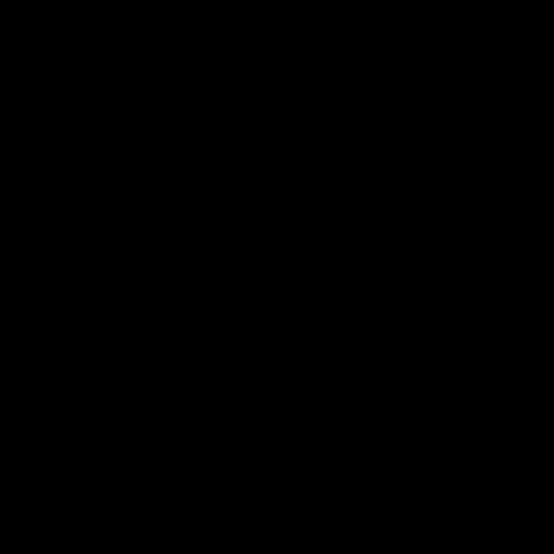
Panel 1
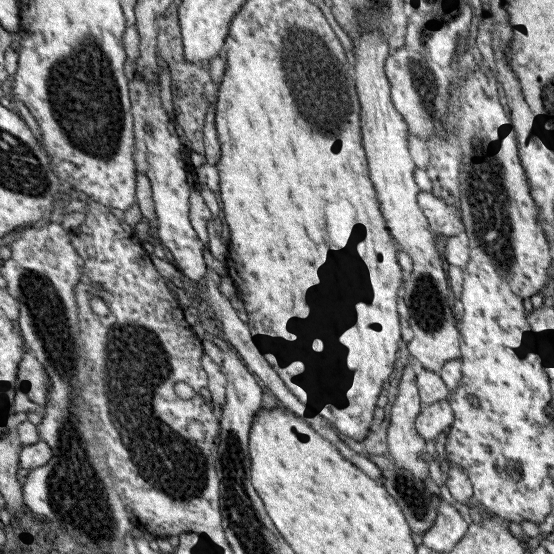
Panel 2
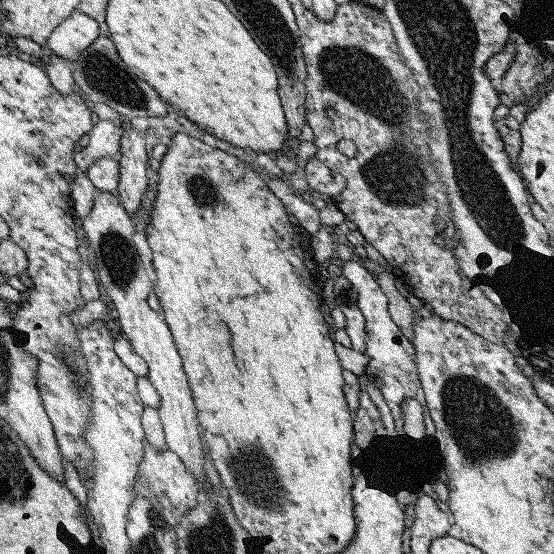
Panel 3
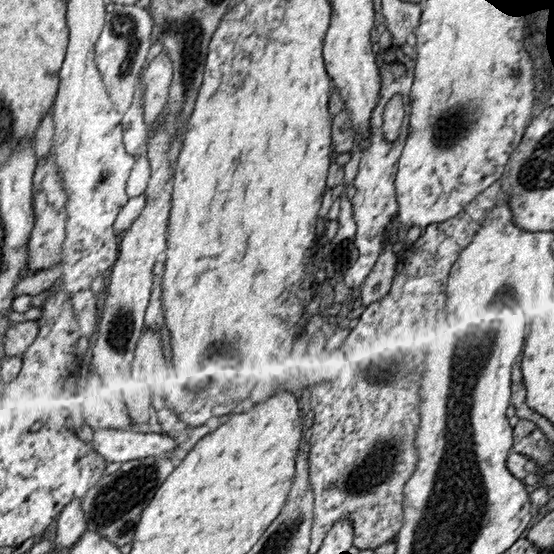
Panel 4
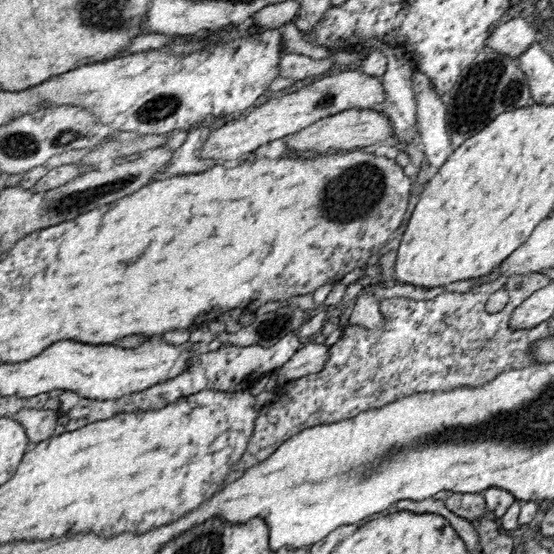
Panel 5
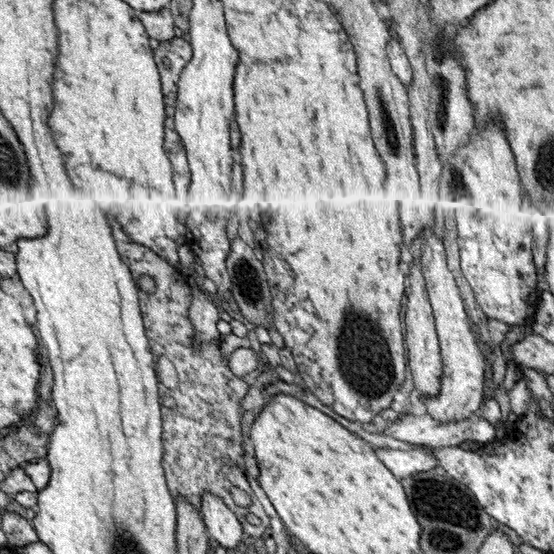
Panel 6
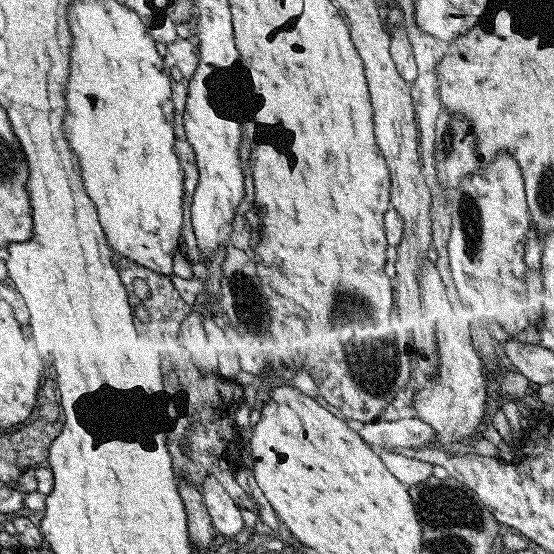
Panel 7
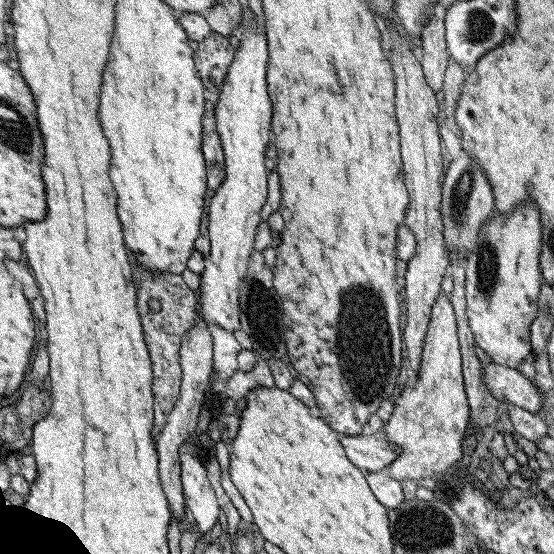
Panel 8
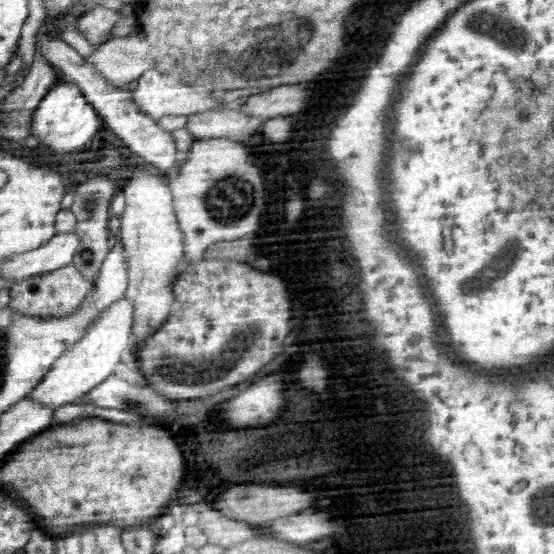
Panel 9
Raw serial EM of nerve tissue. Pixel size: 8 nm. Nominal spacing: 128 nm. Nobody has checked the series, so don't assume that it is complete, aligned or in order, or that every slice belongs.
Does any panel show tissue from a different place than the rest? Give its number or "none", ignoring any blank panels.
9

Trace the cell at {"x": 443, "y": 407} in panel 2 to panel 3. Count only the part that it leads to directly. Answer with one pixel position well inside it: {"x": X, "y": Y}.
{"x": 104, "y": 141}

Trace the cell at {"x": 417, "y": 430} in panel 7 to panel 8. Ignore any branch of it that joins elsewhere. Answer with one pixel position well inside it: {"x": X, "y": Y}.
{"x": 373, "y": 453}

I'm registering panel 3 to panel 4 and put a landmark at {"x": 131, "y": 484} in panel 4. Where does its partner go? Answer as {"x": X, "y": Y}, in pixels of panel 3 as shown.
{"x": 114, "y": 90}

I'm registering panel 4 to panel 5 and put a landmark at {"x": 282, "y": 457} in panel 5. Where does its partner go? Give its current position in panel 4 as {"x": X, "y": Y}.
{"x": 461, "y": 258}

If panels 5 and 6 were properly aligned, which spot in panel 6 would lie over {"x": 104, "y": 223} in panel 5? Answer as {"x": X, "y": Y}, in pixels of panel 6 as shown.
{"x": 346, "y": 112}

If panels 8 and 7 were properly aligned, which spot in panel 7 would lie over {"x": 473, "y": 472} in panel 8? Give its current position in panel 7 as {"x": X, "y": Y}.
{"x": 496, "y": 453}

